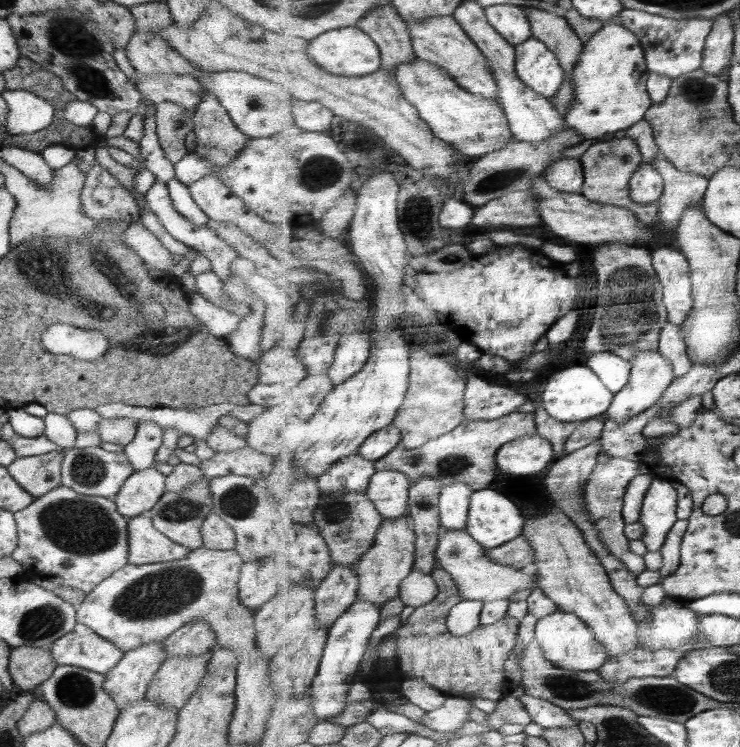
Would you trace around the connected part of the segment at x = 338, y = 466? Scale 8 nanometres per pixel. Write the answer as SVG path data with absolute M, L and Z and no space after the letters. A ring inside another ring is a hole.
M361 451L338 461L325 475L319 478L324 492L368 491L373 476L377 473L374 462L364 458Z

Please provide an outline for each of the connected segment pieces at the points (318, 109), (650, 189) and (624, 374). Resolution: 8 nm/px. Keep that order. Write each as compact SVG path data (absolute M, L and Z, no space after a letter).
M296 99L295 116L297 117L297 129L308 132L322 132L332 126L332 120L336 118L331 108L326 108L318 101L306 102Z
M651 163L642 165L631 182L633 198L636 203L653 207L665 195L665 178L661 170Z
M613 352L591 354L586 364L592 367L615 393L619 393L632 376L633 362Z

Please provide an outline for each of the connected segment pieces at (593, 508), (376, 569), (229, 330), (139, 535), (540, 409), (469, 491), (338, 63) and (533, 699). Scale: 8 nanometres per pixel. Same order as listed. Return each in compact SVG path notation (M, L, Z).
M616 457L610 463L598 463L585 488L585 504L588 504L589 514L597 521L597 528L600 528L601 531L601 540L609 545L609 549L614 556L624 560L629 565L634 574L644 574L649 568L644 555L636 554L631 549L631 540L626 532L627 522L625 521L623 508L629 486L635 478L638 478L640 471L641 464L638 458Z
M410 515L398 519L386 518L377 536L374 548L364 555L357 565L361 575L361 592L359 599L372 600L374 604L388 604L390 600L401 596L401 586L415 570L417 563L418 535L412 525Z
M196 290L188 292L187 297L190 314L194 314L194 318L198 318L198 321L215 337L226 340L238 328L238 323L242 321L242 317L230 314L222 308L212 306L210 302L206 302Z
M144 514L129 517L128 560L130 564L152 564L185 559L191 549L168 539Z
M543 402L536 405L536 416L539 433L554 443L556 459L564 459L567 456L566 445L569 438L580 426L577 422L562 422L554 418L545 407Z
M455 482L444 487L440 503L441 523L444 530L462 530L467 528L474 495L475 488L469 482Z
M358 25L326 32L326 36L320 36L318 40L310 44L308 52L316 62L320 62L326 70L330 70L335 75L359 77L373 75L383 69L381 45L374 40L373 36L370 36L370 33Z
M526 693L519 698L524 708L532 716L532 723L542 724L545 728L568 728L568 726L581 726L581 722L572 717L571 712L557 706L551 700Z

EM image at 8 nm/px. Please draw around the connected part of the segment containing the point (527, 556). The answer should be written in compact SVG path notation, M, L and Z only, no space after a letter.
M526 535L519 536L501 547L488 550L489 556L500 564L508 564L516 568L524 568L537 559L537 552Z

